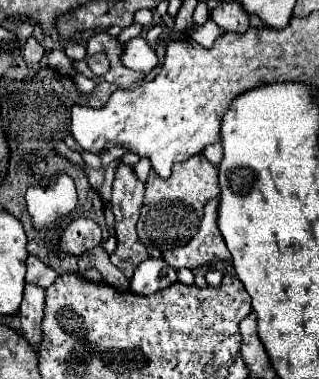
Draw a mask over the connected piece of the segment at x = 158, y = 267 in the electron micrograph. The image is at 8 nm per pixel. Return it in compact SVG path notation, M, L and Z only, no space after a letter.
M153 259L151 261L143 261L137 265L135 275L131 279L131 291L135 293L143 293L143 295L153 295L159 289L165 289L169 285L173 285L177 281L177 273L175 269L171 269L171 265L167 265L161 259Z

